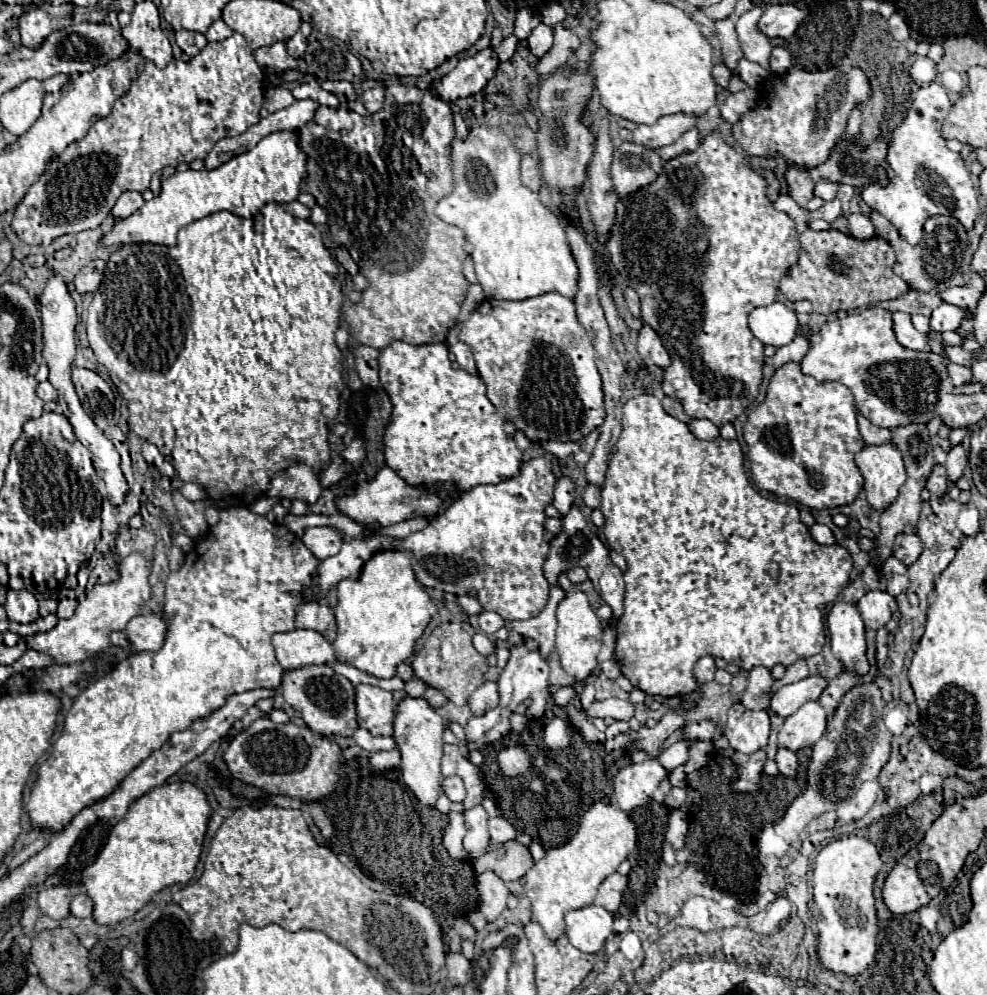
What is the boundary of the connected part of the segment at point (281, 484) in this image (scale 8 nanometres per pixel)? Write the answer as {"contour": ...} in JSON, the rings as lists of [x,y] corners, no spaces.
{"contour":[[[292,465],[284,473],[276,475],[272,481],[272,489],[266,493],[270,497],[286,497],[286,499],[300,499],[308,505],[316,503],[322,485],[316,473],[306,465]]]}

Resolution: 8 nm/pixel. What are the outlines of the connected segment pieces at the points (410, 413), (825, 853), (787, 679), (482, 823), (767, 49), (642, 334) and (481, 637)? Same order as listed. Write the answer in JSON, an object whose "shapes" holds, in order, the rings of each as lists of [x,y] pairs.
{"shapes":[[[[392,341],[386,349],[380,351],[378,357],[380,363],[380,385],[384,387],[384,391],[388,393],[390,401],[392,401],[392,423],[388,425],[386,433],[384,433],[384,457],[386,457],[386,465],[390,469],[394,469],[398,475],[402,475],[402,479],[410,485],[424,485],[424,487],[434,487],[440,481],[454,481],[458,485],[458,493],[468,491],[474,485],[480,483],[500,483],[502,479],[512,479],[514,475],[518,475],[518,467],[522,465],[522,451],[516,447],[516,443],[504,433],[504,419],[502,415],[498,415],[498,409],[490,403],[490,399],[486,397],[486,385],[482,383],[480,377],[468,375],[460,369],[452,367],[452,361],[448,359],[448,349],[444,343],[434,343],[434,345],[408,345],[404,341]]],[[[842,837],[822,847],[822,851],[816,857],[814,867],[814,903],[820,911],[818,919],[818,957],[822,965],[834,973],[844,975],[860,975],[874,963],[876,955],[876,937],[878,937],[878,921],[876,921],[876,909],[874,909],[874,879],[882,867],[878,849],[872,841],[864,837]]],[[[798,659],[796,663],[792,663],[792,665],[788,665],[788,667],[786,667],[786,675],[774,683],[774,689],[772,689],[772,691],[776,691],[776,689],[778,689],[778,687],[782,687],[782,685],[788,685],[788,683],[802,681],[802,679],[806,679],[806,677],[808,677],[806,661],[804,661],[804,659]]],[[[476,805],[468,811],[464,811],[464,825],[466,825],[466,837],[464,837],[464,849],[470,855],[470,861],[475,861],[486,853],[488,845],[488,813],[482,805]]],[[[754,6],[740,17],[736,31],[744,59],[770,69],[772,45],[767,37],[758,30],[757,24],[763,14],[760,6]]],[[[644,325],[638,331],[636,349],[638,349],[640,357],[644,359],[644,363],[654,363],[654,365],[658,365],[662,369],[666,369],[670,365],[670,355],[664,349],[660,337],[654,333],[654,329],[650,325]]],[[[476,633],[474,635],[474,647],[476,647],[476,651],[480,653],[480,655],[490,655],[490,653],[494,653],[494,649],[496,649],[496,643],[494,643],[494,639],[490,639],[488,635],[484,635],[484,633]]]]}

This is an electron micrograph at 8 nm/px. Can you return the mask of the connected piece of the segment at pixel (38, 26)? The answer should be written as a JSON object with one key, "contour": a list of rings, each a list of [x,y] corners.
{"contour":[[[38,7],[26,11],[18,21],[18,31],[24,47],[42,47],[44,39],[52,33],[48,13]]]}

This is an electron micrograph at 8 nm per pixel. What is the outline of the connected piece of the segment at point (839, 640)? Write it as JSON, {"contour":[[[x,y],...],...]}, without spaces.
{"contour":[[[842,601],[834,603],[828,615],[828,629],[832,653],[840,659],[842,667],[856,675],[866,675],[870,671],[870,663],[866,659],[864,623],[856,605]]]}

